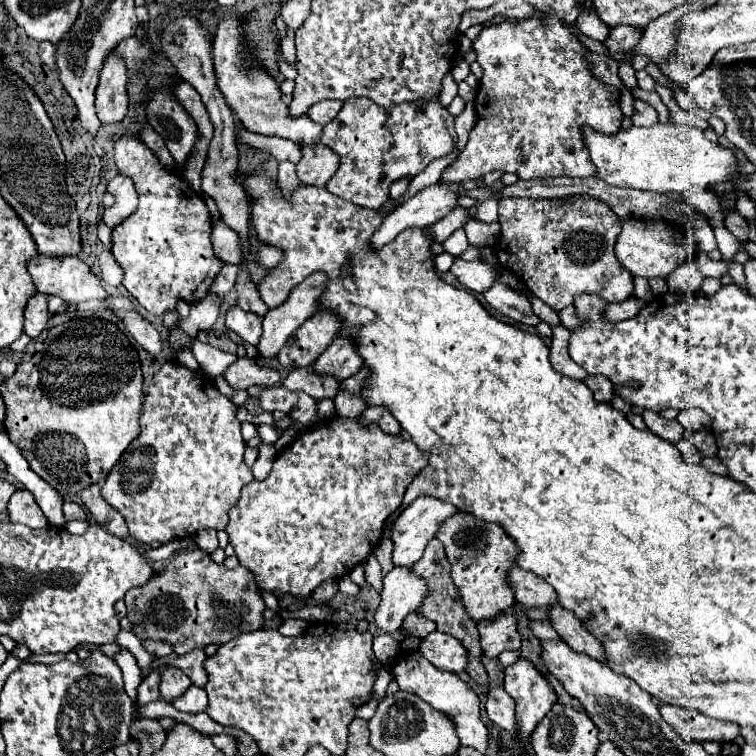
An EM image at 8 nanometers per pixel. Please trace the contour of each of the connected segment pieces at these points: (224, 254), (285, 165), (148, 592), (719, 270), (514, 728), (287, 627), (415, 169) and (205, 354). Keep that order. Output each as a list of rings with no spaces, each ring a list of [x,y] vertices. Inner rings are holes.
[[[215,220],[213,222],[213,234],[211,234],[211,240],[213,240],[213,248],[215,248],[215,254],[225,260],[225,262],[231,262],[231,264],[239,264],[241,262],[241,240],[237,236],[237,232],[233,232],[233,228],[229,228],[225,222]]]
[[[281,162],[279,164],[279,176],[277,176],[277,184],[283,192],[283,196],[291,196],[297,188],[299,188],[299,178],[295,174],[295,164],[293,162]]]
[[[203,550],[177,552],[167,568],[157,572],[143,588],[131,588],[123,600],[129,612],[127,618],[135,624],[135,634],[141,640],[167,640],[173,644],[175,654],[187,654],[207,644],[223,646],[227,640],[263,626],[265,604],[257,594],[253,574],[243,566],[227,570],[223,564],[215,564]],[[219,608],[227,608],[231,614],[223,618]],[[233,616],[237,616],[235,624],[231,624]]]
[[[699,250],[699,252],[695,254],[693,262],[695,262],[695,266],[699,268],[699,272],[701,272],[703,276],[721,278],[721,274],[723,274],[723,272],[727,272],[727,266],[725,266],[725,262],[721,262],[721,260],[717,262],[717,260],[711,260],[711,258],[707,258],[707,254],[705,254],[703,250]]]
[[[497,686],[497,688],[489,688],[489,698],[487,698],[487,714],[489,720],[507,730],[517,734],[519,732],[519,724],[517,724],[517,716],[515,716],[515,700],[505,692],[505,688]]]
[[[287,618],[283,620],[283,624],[279,626],[279,632],[283,636],[301,636],[307,628],[307,622],[305,620],[297,620],[297,618]]]
[[[367,98],[345,100],[337,118],[325,126],[321,144],[329,146],[341,156],[339,170],[327,182],[327,190],[343,196],[363,208],[379,208],[389,198],[391,182],[419,174],[431,160],[453,150],[457,134],[453,116],[439,100],[427,104],[399,104],[395,108],[381,108]]]
[[[197,338],[191,342],[191,350],[193,350],[199,366],[203,366],[203,372],[209,376],[219,376],[221,370],[225,370],[231,362],[235,362],[239,358],[237,354],[223,354],[213,346],[199,342]]]

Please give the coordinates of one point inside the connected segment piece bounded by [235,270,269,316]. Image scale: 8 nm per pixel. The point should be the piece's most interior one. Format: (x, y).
(249, 299)

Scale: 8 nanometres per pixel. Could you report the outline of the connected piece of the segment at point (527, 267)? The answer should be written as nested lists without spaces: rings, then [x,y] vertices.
[[[575,196],[571,200],[501,198],[501,234],[493,246],[497,264],[513,272],[535,296],[561,312],[573,296],[591,292],[607,302],[623,302],[633,296],[633,276],[617,262],[613,246],[621,232],[621,220],[601,200]]]

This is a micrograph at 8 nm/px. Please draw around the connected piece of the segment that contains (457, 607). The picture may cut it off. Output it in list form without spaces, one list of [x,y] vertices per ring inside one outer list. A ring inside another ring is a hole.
[[[429,540],[419,564],[413,564],[413,572],[419,574],[421,578],[427,580],[429,584],[429,592],[427,592],[427,598],[423,600],[421,604],[421,612],[423,616],[431,618],[435,624],[437,624],[437,630],[441,632],[447,632],[451,636],[455,636],[457,640],[461,640],[461,644],[469,650],[469,668],[467,668],[467,674],[471,676],[471,680],[475,684],[479,684],[481,688],[487,688],[489,686],[489,676],[481,664],[481,642],[479,642],[479,632],[477,632],[477,622],[467,614],[461,598],[459,598],[459,590],[455,588],[455,582],[451,580],[449,576],[449,560],[443,552],[443,544],[439,540]],[[431,570],[431,572],[429,572]]]

